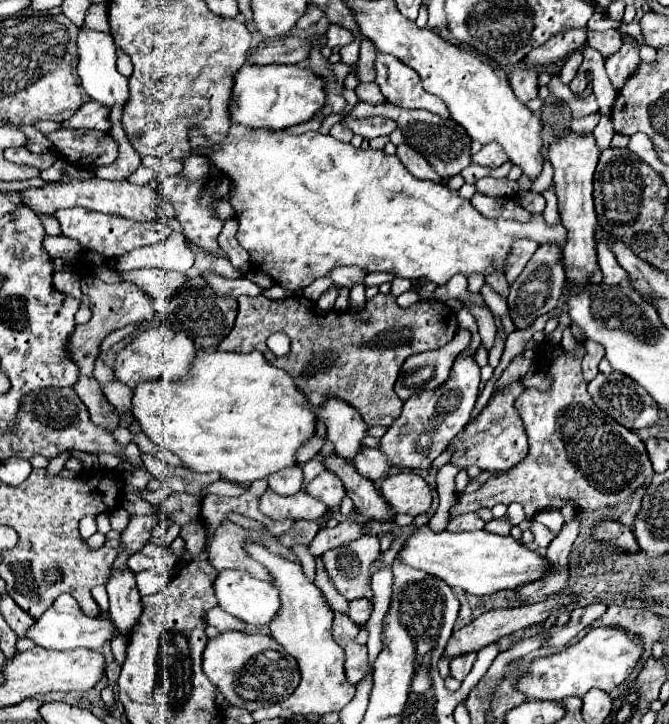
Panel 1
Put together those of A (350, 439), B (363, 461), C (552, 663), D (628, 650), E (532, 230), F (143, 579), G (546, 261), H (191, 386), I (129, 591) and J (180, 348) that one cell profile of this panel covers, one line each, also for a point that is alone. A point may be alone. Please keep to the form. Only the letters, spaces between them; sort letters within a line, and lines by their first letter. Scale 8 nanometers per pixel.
A
B
C D
E
F
G
H
I
J

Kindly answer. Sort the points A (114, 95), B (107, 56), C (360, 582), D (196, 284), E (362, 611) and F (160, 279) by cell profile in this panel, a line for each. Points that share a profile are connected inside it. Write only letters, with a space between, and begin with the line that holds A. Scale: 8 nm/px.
A B
C
D
E
F

